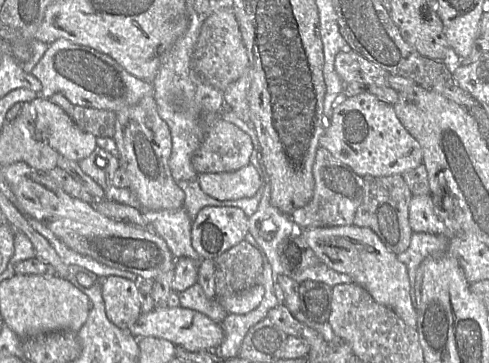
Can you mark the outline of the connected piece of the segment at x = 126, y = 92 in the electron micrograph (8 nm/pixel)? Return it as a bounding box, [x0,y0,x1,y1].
[31,38,154,112]

